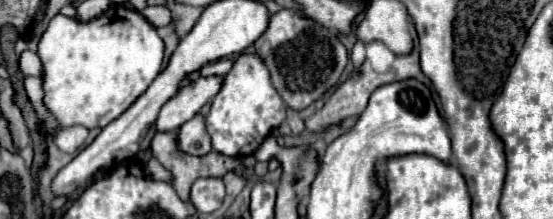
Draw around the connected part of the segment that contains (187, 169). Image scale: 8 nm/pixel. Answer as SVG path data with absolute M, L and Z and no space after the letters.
M158 132L150 142L150 152L168 172L172 172L174 178L170 184L184 202L190 202L190 188L196 178L204 174L226 174L240 166L238 158L226 158L214 150L206 158L194 158L190 154L182 154L174 146L174 134L176 132L170 134Z

